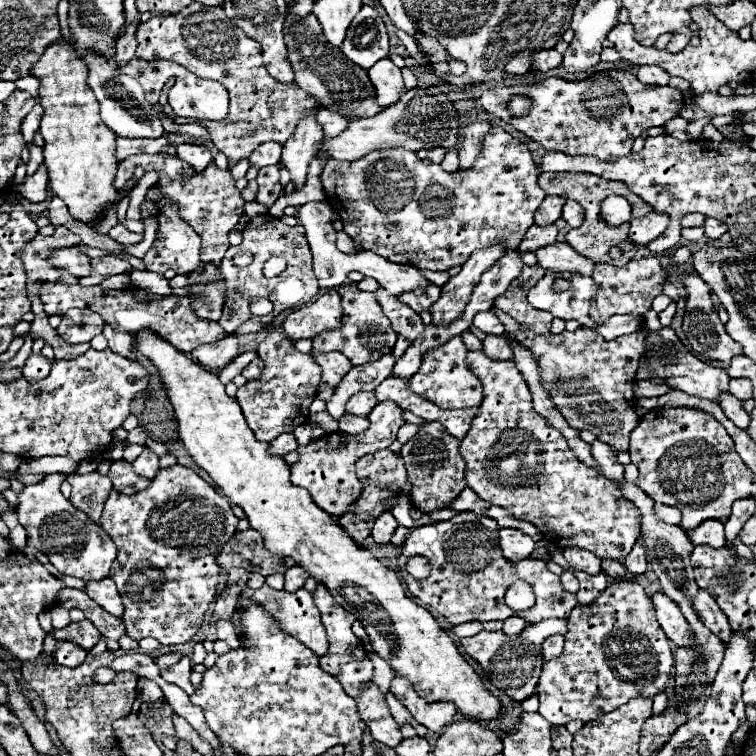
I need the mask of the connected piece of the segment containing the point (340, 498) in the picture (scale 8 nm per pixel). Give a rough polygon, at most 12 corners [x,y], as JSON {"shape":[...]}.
{"shape":[[379,402],[359,436],[299,446],[293,484],[331,516],[363,490],[355,462],[387,448],[405,420]]}

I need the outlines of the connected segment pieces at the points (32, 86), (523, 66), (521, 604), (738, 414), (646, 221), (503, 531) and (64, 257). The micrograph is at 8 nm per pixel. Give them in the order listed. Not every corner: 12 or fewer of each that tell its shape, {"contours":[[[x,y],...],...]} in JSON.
{"contours":[[[33,76],[15,82],[19,90],[37,98],[39,82]],[[513,58],[503,70],[523,76],[531,70],[531,58]],[[529,584],[509,586],[505,602],[513,610],[527,610],[535,596]],[[731,392],[721,396],[725,416],[741,430],[749,426],[749,414],[743,412]],[[659,212],[631,222],[629,240],[647,246],[669,226]],[[499,528],[503,556],[513,562],[529,558],[531,536],[517,528]],[[77,246],[51,250],[47,262],[73,276],[91,274],[91,258]]]}

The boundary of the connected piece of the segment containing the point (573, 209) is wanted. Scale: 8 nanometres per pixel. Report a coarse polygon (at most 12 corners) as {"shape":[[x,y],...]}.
{"shape":[[567,200],[561,218],[571,228],[583,222],[583,208]]}

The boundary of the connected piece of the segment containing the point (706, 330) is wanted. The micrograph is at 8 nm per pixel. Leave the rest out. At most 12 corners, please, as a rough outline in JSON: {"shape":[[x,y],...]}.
{"shape":[[683,274],[683,332],[699,354],[729,364],[741,354],[719,322],[709,286]]}

